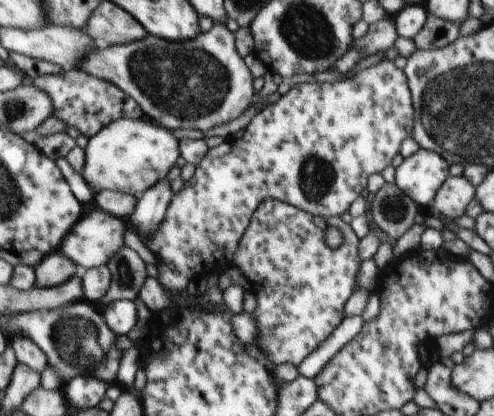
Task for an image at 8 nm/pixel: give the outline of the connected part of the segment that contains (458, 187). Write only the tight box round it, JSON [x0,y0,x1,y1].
[432,176,476,220]

